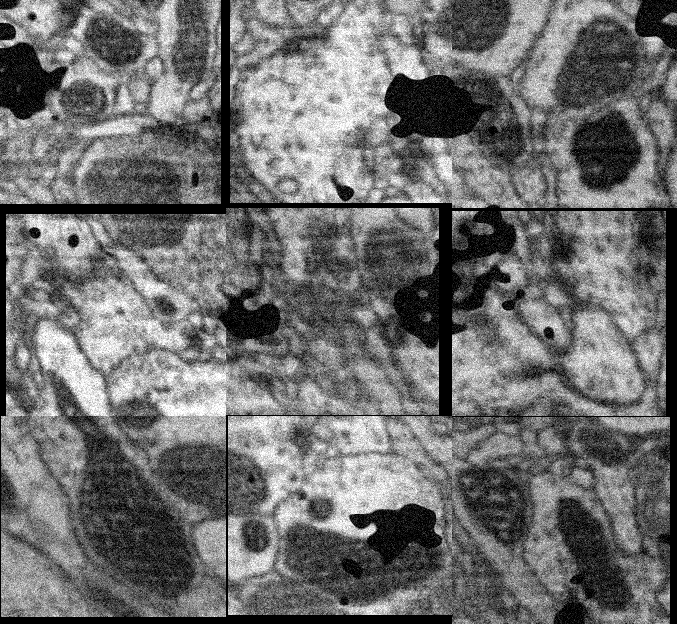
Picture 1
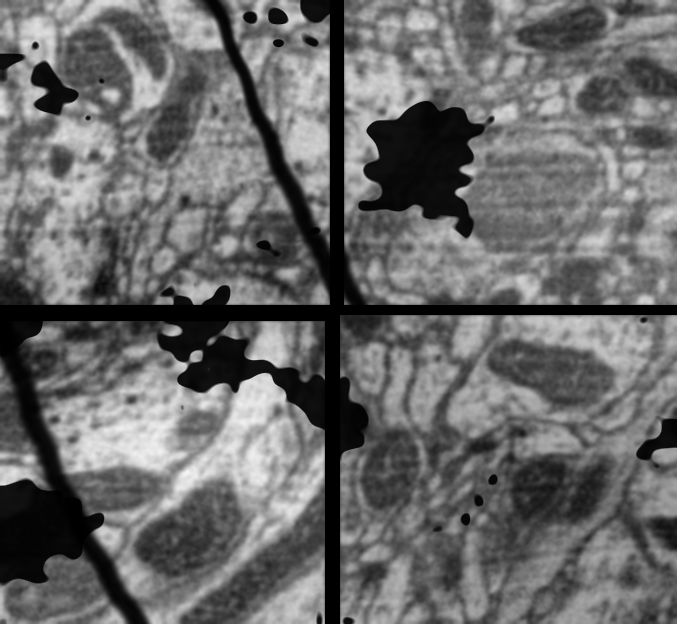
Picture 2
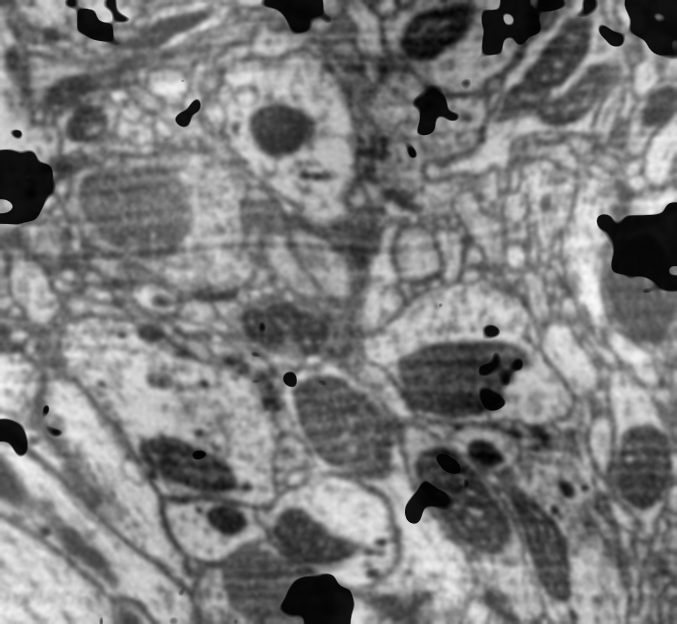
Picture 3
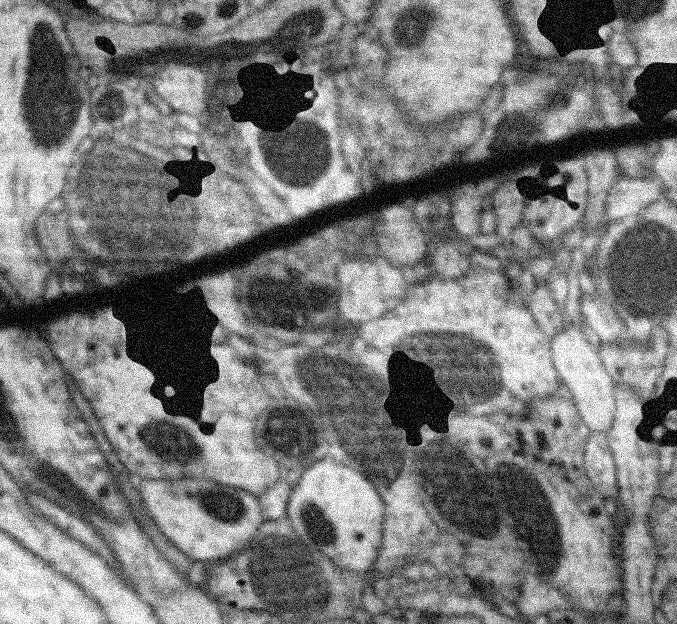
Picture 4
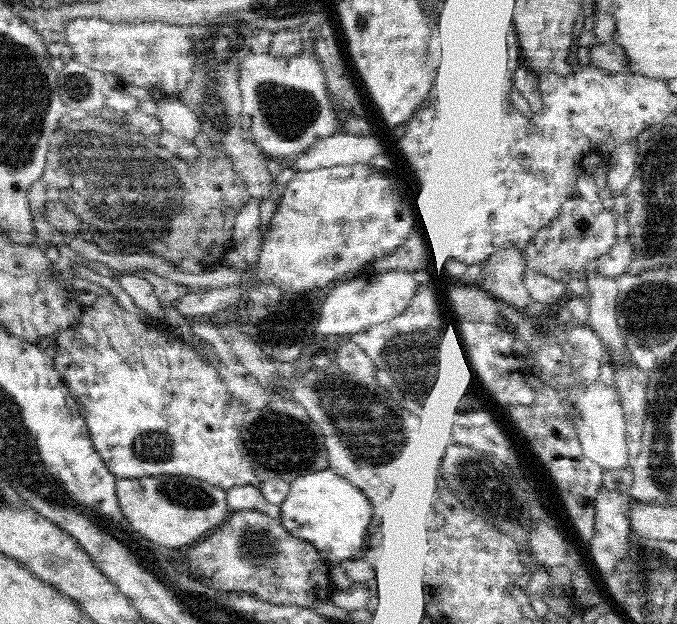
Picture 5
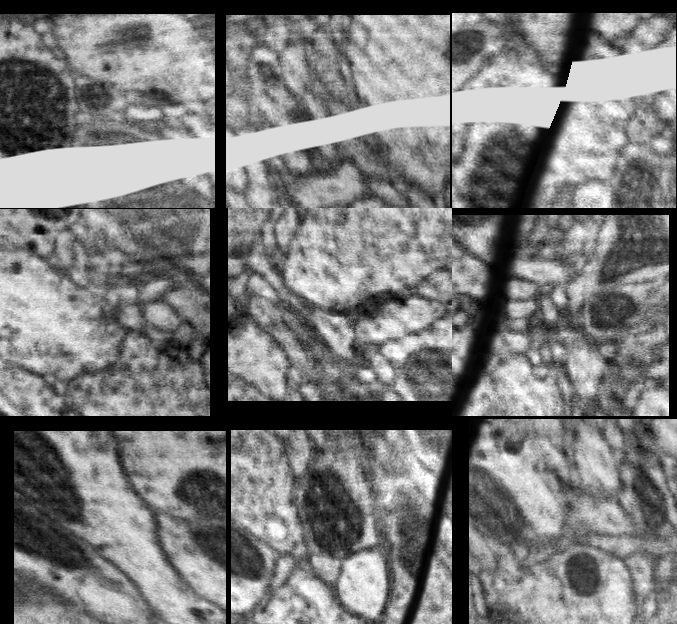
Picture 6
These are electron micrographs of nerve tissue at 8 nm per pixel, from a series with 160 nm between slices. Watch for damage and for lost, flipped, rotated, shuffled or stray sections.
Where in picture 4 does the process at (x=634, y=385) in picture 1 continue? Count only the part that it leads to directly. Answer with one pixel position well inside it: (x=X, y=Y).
(x=600, y=466)

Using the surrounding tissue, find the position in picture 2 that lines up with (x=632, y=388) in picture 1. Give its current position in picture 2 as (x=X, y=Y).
(x=412, y=388)

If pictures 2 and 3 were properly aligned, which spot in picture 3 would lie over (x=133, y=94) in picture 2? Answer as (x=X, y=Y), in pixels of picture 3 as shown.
(x=558, y=103)

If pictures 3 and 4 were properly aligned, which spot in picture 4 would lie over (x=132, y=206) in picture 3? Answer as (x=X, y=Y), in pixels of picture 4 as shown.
(x=133, y=208)

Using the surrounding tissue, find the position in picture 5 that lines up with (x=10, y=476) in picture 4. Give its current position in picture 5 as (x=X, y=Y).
(x=2, y=489)

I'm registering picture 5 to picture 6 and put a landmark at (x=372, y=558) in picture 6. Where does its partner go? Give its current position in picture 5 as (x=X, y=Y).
(x=335, y=483)

